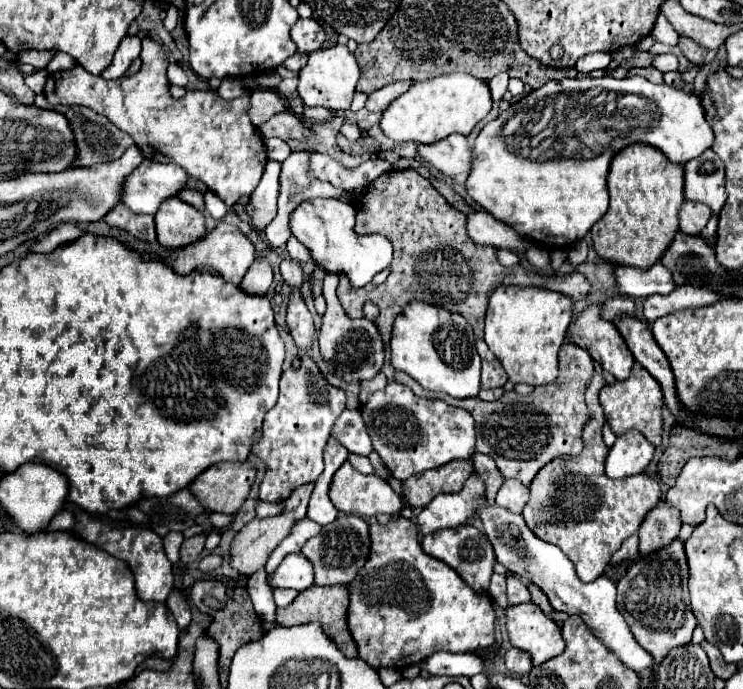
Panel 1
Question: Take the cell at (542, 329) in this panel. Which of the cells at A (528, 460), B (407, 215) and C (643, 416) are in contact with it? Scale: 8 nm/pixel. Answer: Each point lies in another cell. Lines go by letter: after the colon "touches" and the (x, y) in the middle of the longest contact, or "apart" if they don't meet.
A: touches (557, 369)
B: touches (483, 327)
C: apart

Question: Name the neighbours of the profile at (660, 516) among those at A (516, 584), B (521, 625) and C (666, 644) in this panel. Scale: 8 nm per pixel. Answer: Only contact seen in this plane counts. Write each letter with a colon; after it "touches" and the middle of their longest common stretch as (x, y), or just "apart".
A: apart
B: apart
C: touches (659, 550)

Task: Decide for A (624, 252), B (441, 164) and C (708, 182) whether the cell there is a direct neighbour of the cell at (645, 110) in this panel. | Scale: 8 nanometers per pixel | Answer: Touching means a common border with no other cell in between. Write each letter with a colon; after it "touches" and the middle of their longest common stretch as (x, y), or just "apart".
A: touches (609, 166)
B: touches (470, 165)
C: touches (696, 156)

